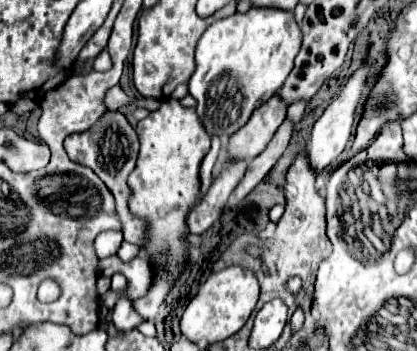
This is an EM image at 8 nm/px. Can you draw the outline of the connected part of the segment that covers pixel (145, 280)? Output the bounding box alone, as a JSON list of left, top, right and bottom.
[100,256,152,296]

